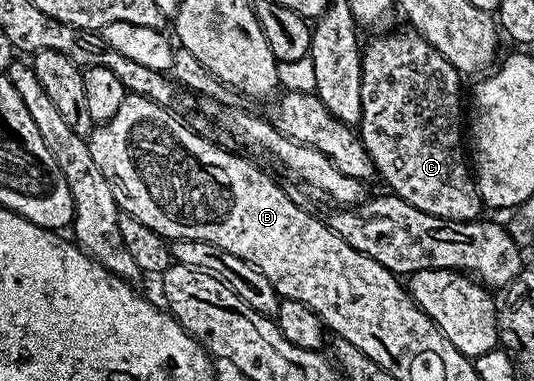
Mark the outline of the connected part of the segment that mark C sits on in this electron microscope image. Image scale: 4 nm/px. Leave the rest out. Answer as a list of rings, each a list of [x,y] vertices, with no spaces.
[[[395,32],[392,36],[379,36],[383,34],[375,34],[371,41],[362,45],[363,69],[361,70],[361,118],[357,125],[360,140],[363,141],[365,150],[369,154],[373,163],[378,179],[383,179],[388,184],[390,191],[394,195],[399,196],[405,202],[409,202],[413,206],[417,206],[417,210],[425,210],[425,214],[433,214],[442,220],[478,220],[484,211],[485,205],[479,199],[479,185],[475,183],[472,169],[463,161],[463,140],[465,144],[465,112],[463,116],[463,84],[461,81],[461,73],[458,72],[444,58],[444,56],[433,46],[429,46],[429,42],[425,42],[425,38],[421,38],[418,34],[410,34],[406,36],[403,32]]]

